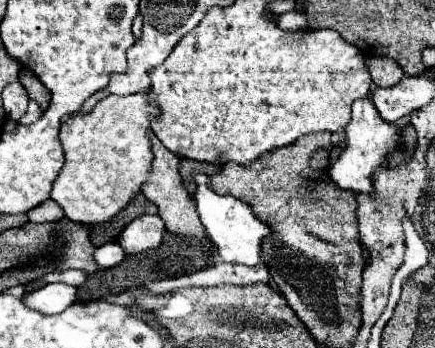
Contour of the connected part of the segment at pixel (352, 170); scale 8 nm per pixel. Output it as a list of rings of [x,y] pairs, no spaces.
[[[358,99],[352,105],[352,119],[346,125],[346,147],[338,161],[330,165],[330,175],[336,185],[350,189],[354,193],[372,193],[372,173],[376,167],[384,165],[388,153],[392,153],[400,143],[400,131],[394,125],[384,123],[370,99]]]

